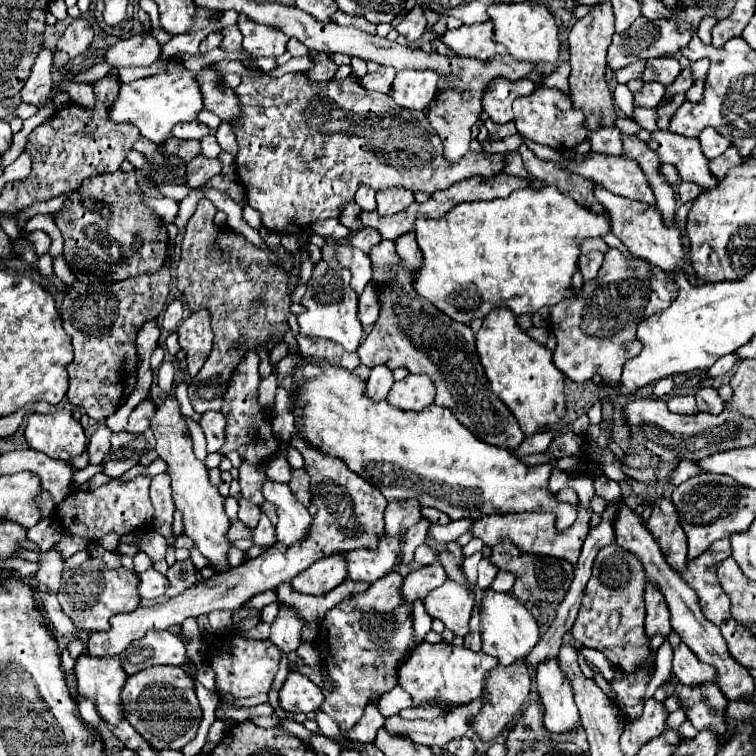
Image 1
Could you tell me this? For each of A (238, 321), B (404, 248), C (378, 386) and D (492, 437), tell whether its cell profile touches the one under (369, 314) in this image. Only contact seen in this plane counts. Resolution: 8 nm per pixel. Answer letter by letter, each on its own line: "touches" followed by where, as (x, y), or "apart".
A: apart
B: apart
C: apart
D: touches (377, 300)

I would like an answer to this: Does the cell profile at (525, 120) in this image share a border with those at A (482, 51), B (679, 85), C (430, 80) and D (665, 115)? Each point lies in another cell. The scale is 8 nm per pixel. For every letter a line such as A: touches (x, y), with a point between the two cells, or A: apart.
A: apart
B: apart
C: apart
D: apart

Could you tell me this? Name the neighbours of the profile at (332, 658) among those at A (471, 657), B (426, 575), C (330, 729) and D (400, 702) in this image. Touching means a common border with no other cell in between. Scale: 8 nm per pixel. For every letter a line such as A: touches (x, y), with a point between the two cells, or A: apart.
A: touches (398, 670)
B: touches (402, 593)
C: touches (332, 718)
D: touches (386, 692)

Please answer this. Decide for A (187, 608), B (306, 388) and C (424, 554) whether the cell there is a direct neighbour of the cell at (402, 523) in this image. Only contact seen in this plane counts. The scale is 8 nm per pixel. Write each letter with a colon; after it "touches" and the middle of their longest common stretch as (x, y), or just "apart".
A: touches (383, 517)
B: touches (407, 499)
C: apart

